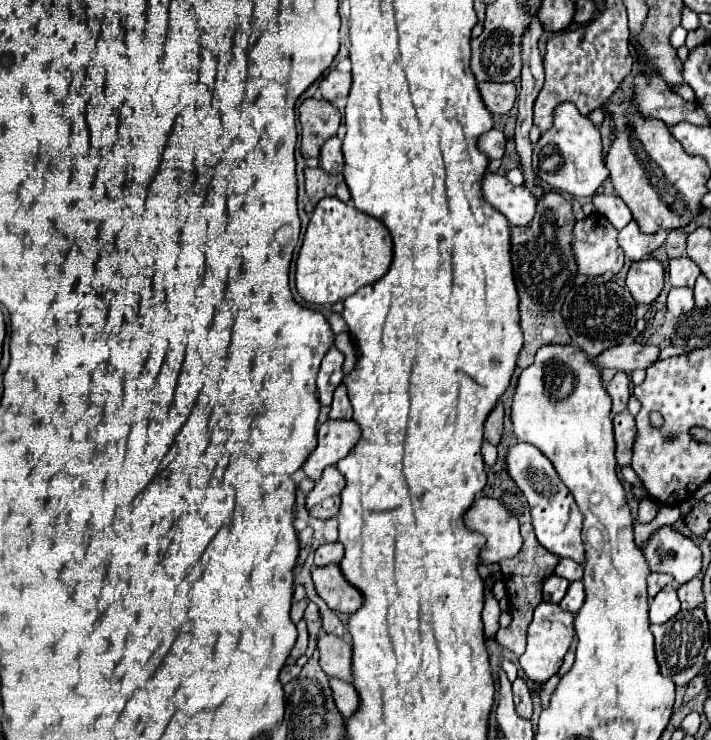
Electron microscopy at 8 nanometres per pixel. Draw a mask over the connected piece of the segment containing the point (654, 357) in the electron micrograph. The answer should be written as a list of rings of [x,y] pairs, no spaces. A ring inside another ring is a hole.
[[[630,343],[630,345],[616,345],[612,349],[606,349],[600,357],[598,363],[600,367],[612,367],[624,373],[632,373],[634,369],[648,369],[658,361],[660,347],[656,345],[640,345],[640,343]]]

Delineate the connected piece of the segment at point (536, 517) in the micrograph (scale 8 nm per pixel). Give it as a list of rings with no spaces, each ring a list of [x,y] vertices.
[[[518,443],[510,449],[508,457],[506,457],[506,465],[508,471],[512,475],[512,479],[518,483],[518,487],[522,489],[522,493],[528,499],[530,511],[532,511],[532,525],[534,525],[534,533],[540,541],[540,545],[558,555],[560,559],[574,559],[576,563],[584,563],[586,561],[586,553],[584,553],[584,543],[582,543],[582,513],[574,501],[574,497],[570,495],[568,487],[560,481],[552,461],[536,447],[532,447],[530,443]]]

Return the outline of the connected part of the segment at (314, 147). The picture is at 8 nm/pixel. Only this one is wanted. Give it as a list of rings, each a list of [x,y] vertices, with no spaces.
[[[306,99],[298,107],[302,125],[302,145],[304,157],[318,157],[322,145],[336,135],[340,127],[340,111],[324,99]]]

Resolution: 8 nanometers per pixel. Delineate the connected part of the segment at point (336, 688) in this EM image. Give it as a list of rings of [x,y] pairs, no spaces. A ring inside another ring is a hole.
[[[330,677],[330,689],[332,689],[332,697],[334,697],[340,713],[344,717],[350,717],[358,709],[356,689],[346,681],[338,681],[336,677]]]

